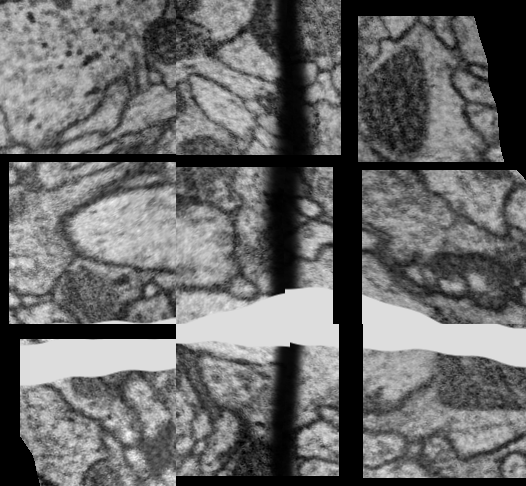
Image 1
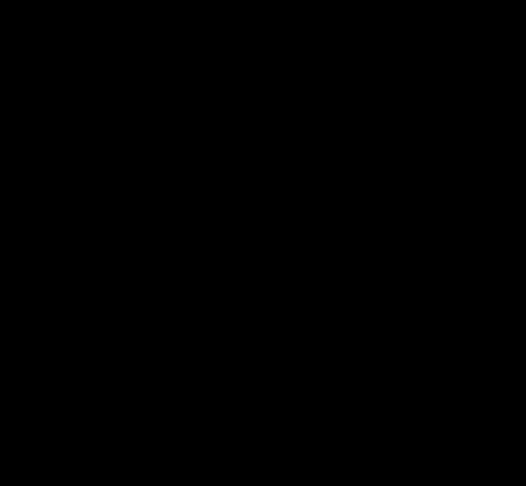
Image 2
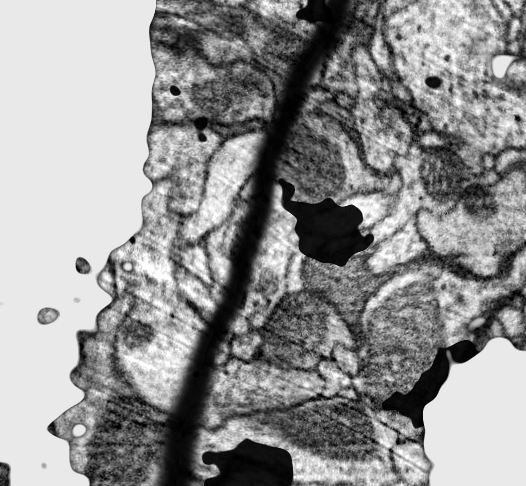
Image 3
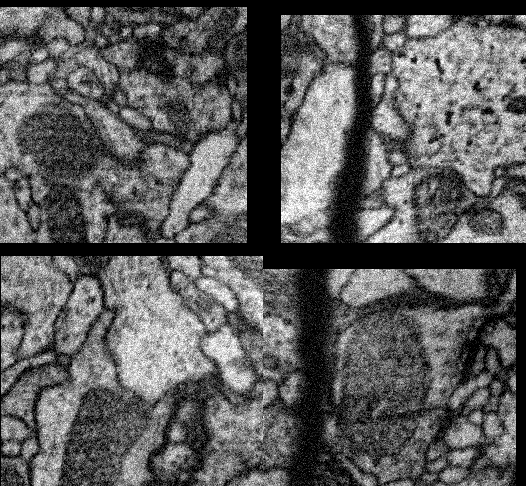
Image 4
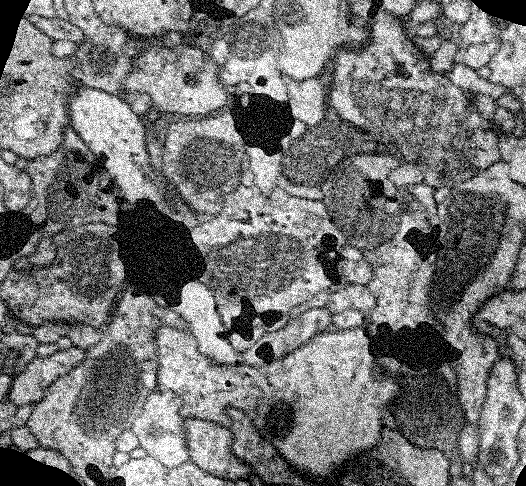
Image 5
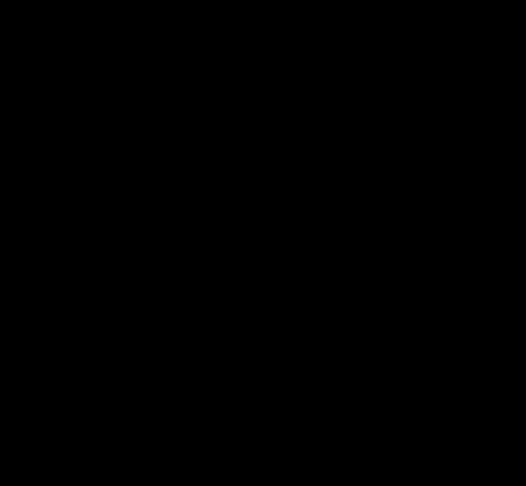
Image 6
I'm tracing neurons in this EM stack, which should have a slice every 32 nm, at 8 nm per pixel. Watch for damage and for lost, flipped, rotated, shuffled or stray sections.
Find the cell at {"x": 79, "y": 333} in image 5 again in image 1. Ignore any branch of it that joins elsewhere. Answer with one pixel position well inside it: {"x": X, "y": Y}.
{"x": 201, "y": 427}

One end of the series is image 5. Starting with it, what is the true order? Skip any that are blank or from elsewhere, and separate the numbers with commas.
5, 3, 1, 4

